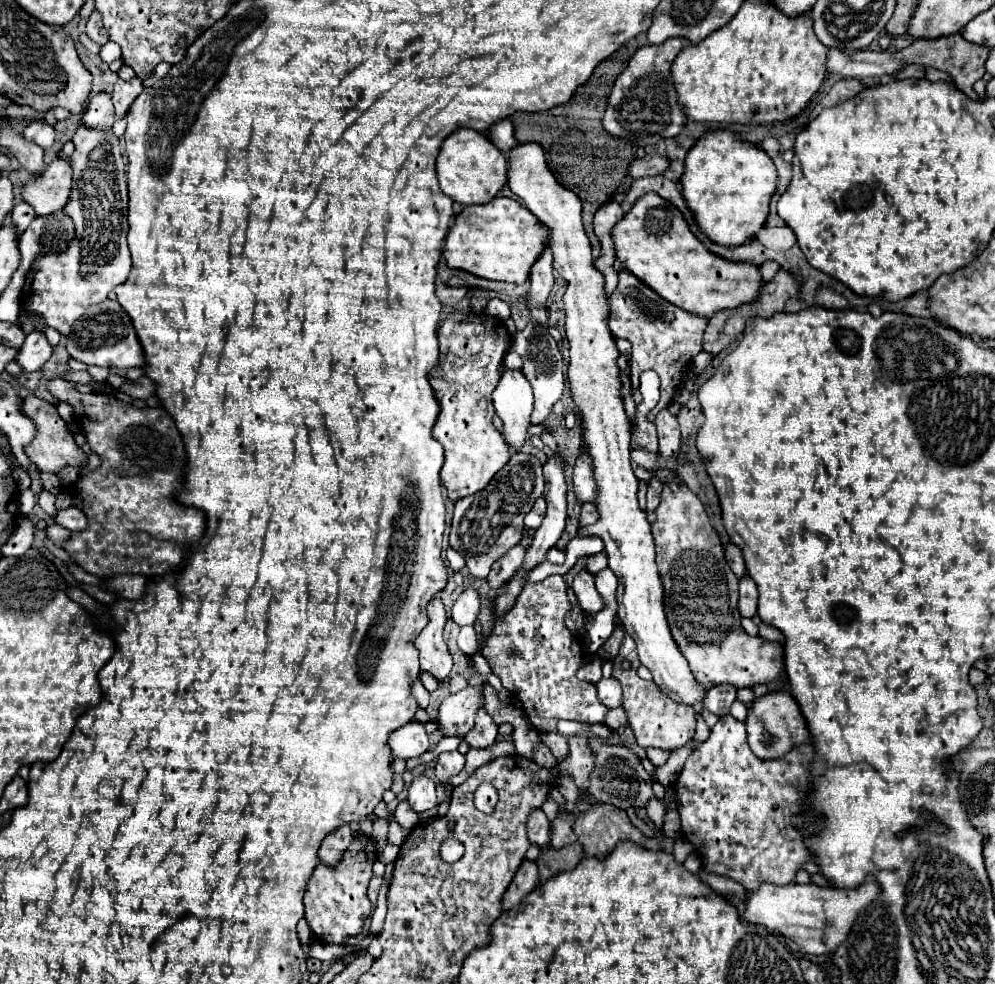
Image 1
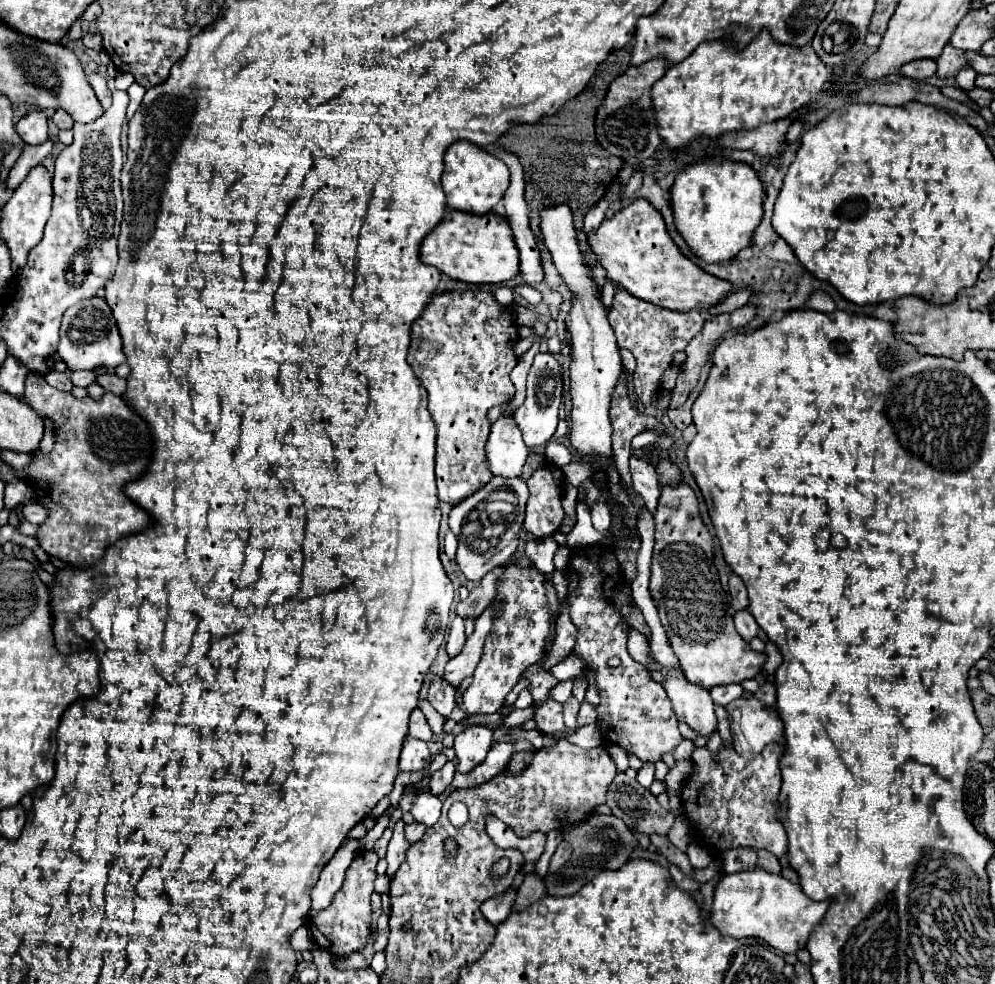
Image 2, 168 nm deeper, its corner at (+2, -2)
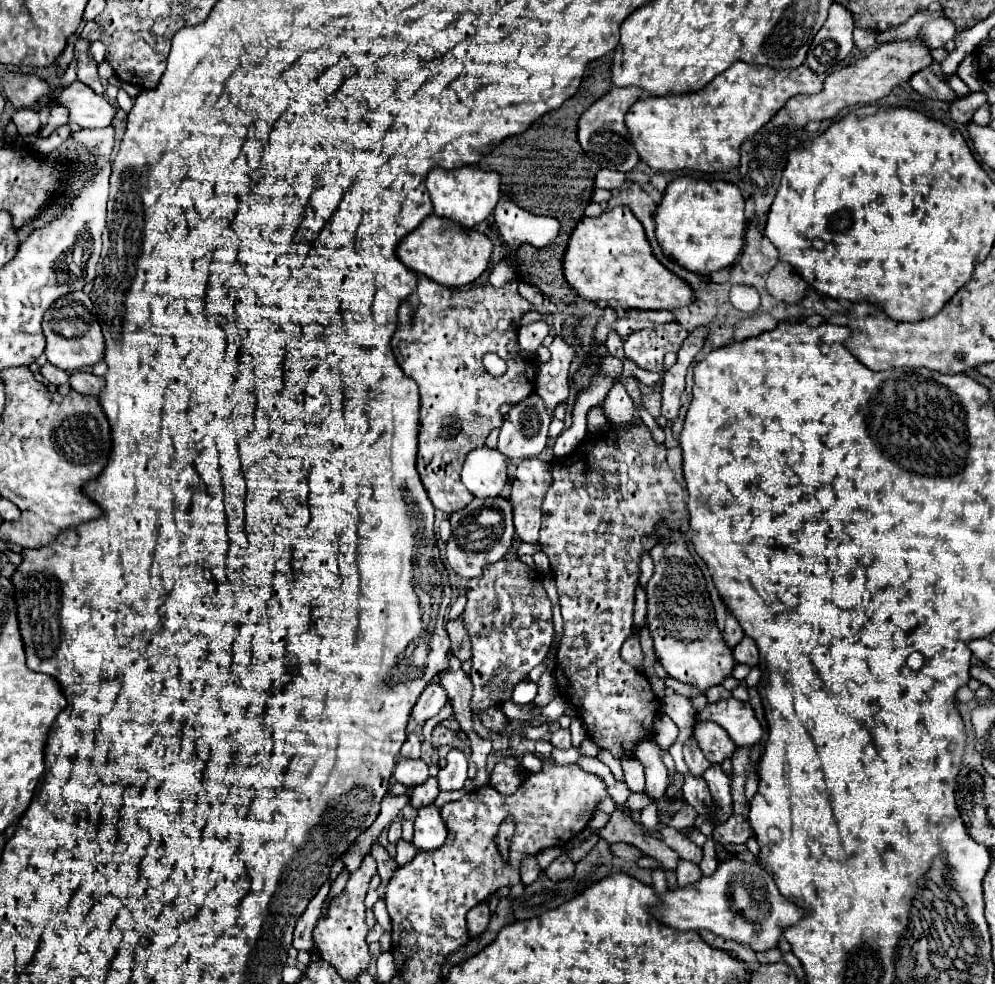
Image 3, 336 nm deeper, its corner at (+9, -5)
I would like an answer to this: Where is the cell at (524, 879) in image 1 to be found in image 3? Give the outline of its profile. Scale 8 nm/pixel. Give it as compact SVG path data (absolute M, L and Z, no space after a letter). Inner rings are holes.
M486 904L474 906L474 908L468 912L466 920L468 920L468 936L470 936L470 938L480 936L480 934L486 930L488 922L490 922L490 910L488 910L488 906L486 906Z

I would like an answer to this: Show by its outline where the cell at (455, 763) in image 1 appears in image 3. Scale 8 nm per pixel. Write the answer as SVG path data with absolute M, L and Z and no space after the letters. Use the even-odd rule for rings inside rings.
M428 778L422 786L416 786L412 792L410 792L410 804L412 808L420 810L422 806L428 806L436 800L438 796L438 780L436 778Z

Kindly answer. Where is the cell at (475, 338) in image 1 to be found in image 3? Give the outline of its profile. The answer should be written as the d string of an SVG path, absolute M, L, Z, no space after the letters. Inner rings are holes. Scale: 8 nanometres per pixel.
M418 274L416 292L412 292L398 308L398 328L392 336L392 352L402 372L416 380L420 388L420 420L418 420L418 454L416 454L416 470L420 480L434 504L434 508L452 514L466 508L472 502L472 494L460 480L460 470L468 452L480 448L488 434L494 428L500 428L504 416L500 414L500 406L506 402L520 402L532 390L538 374L538 356L520 350L516 342L516 334L520 328L520 320L524 312L530 310L530 302L518 294L518 282L506 282L500 288L494 288L490 282L472 288L472 290L454 290L442 284L432 282L424 274ZM494 352L506 360L506 372L496 378L486 372L482 366L484 354Z

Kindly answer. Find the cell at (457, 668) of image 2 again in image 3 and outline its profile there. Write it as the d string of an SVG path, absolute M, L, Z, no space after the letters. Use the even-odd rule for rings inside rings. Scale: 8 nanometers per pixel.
M436 682L428 684L424 688L424 692L420 694L418 702L414 704L412 708L412 718L418 722L418 724L424 724L426 720L430 720L432 716L436 716L440 712L440 708L448 702L448 696L444 692L444 688Z

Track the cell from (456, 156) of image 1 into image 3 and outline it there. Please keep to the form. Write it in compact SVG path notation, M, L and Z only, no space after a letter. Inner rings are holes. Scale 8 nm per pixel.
M464 166L456 170L434 168L426 178L426 186L434 214L458 222L464 228L474 228L482 220L486 220L494 212L500 198L500 176L496 172L484 172L474 166Z

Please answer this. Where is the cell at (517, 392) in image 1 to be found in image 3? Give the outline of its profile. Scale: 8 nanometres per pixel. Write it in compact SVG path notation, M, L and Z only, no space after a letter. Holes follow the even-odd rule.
M486 446L472 450L460 472L462 484L476 498L494 498L508 484L506 458L498 450Z

